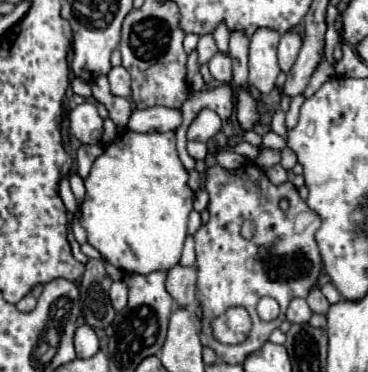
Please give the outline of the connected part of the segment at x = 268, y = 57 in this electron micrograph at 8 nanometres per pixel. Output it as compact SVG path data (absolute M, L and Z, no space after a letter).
M259 28L249 44L249 82L261 92L269 94L275 88L275 78L281 72L277 66L279 32Z

